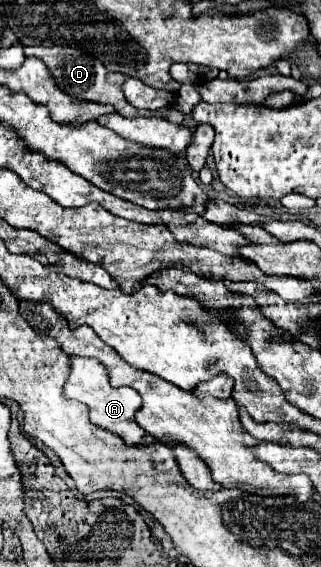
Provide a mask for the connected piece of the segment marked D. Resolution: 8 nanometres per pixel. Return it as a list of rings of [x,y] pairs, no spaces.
[[[27,46],[25,56],[35,56],[39,60],[43,60],[47,64],[47,68],[51,70],[51,74],[55,76],[59,88],[63,92],[67,92],[69,96],[75,96],[79,100],[93,100],[99,104],[111,104],[115,108],[115,112],[119,112],[121,116],[147,116],[147,114],[151,114],[147,110],[137,110],[135,106],[131,106],[125,100],[123,90],[121,90],[125,76],[105,70],[105,66],[101,66],[101,60],[91,56],[91,54],[85,54],[85,52],[81,52],[77,48],[69,48],[69,46],[51,46],[51,48]]]

